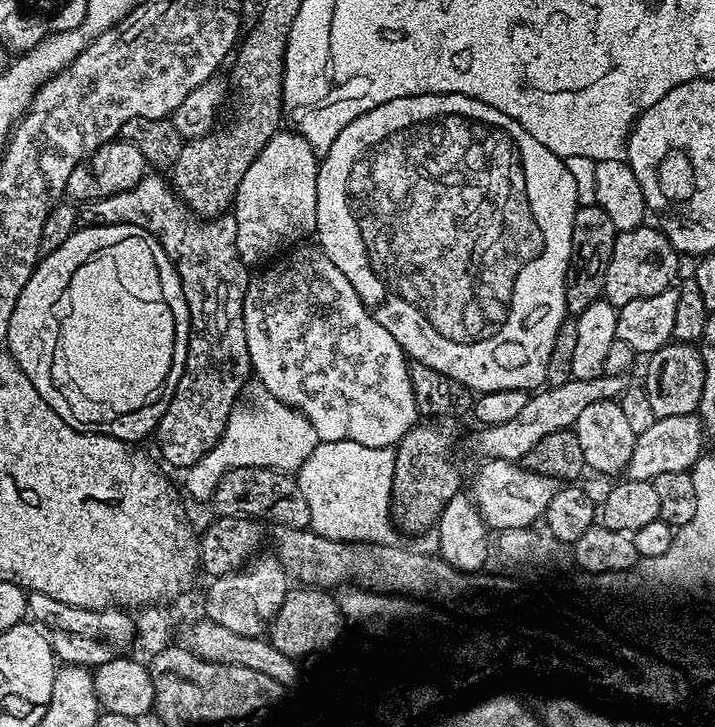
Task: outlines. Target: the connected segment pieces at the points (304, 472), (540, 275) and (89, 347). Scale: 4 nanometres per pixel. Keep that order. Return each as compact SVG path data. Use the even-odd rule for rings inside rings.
M339 440L333 444L317 443L316 449L295 469L294 479L306 498L310 510L311 531L322 538L345 542L380 542L385 539L383 528L388 524L388 504L393 501L395 454L392 448L362 446L362 442Z
M453 92L394 98L370 110L368 113L363 113L350 122L338 134L328 152L323 154L322 159L319 161L322 174L317 174L317 182L322 182L324 188L317 188L317 222L314 236L320 239L317 240L318 246L326 254L326 258L330 258L330 262L334 262L334 266L338 266L338 270L342 270L342 274L346 274L346 278L350 278L350 286L354 286L354 290L358 290L362 302L368 305L368 310L375 320L382 326L386 326L386 330L390 330L390 334L394 334L394 342L398 342L398 346L404 351L404 355L409 361L416 361L424 364L424 366L430 366L431 369L438 370L447 378L456 380L465 389L473 388L473 393L476 394L493 392L494 390L514 390L515 388L532 390L545 379L547 360L551 358L555 338L560 328L566 323L566 313L568 312L564 279L568 273L568 263L572 257L572 227L574 226L574 214L578 207L578 201L576 201L576 176L564 164L567 163L550 150L546 150L546 146L542 146L542 142L538 142L538 138L534 138L529 134L521 124L514 122L506 114L494 110L494 106L486 106L486 102L478 102L474 98L454 94Z
M122 238L122 242L100 249L84 265L78 266L68 284L68 313L59 321L58 356L63 371L72 368L72 380L76 380L88 396L96 396L96 400L104 400L104 404L112 404L112 408L136 408L145 397L165 387L164 379L173 357L174 319L164 304L164 294L158 286L160 276L154 274L154 270L160 272L150 262L146 242ZM132 294L144 300L138 302L138 326L132 326Z

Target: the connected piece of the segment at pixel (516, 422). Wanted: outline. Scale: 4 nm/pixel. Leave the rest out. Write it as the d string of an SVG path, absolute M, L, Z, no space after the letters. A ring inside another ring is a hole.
M601 374L585 380L571 378L562 386L541 387L535 394L529 395L526 406L522 406L522 410L518 410L518 414L514 414L514 418L510 418L510 422L489 424L479 429L481 432L476 436L476 444L480 447L481 457L490 460L523 461L546 434L552 434L554 430L562 428L572 428L578 414L582 414L582 410L586 410L586 406L590 406L590 402L615 400L623 396L630 387L628 378L624 374L621 376Z

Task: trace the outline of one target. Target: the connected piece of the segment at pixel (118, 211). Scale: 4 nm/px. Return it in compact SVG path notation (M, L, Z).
M145 174L137 185L125 192L115 192L100 200L89 200L79 209L78 216L85 225L103 226L105 224L132 224L140 227L156 239L159 248L169 256L181 279L189 306L189 346L186 354L185 370L175 387L172 397L167 397L164 413L156 424L154 439L160 447L159 459L165 465L173 464L180 470L187 470L205 455L219 440L228 425L228 415L236 407L246 387L244 375L249 375L248 347L244 329L244 295L248 289L250 272L240 261L235 249L235 234L238 226L232 214L215 218L194 218L176 195L171 183L163 175Z

